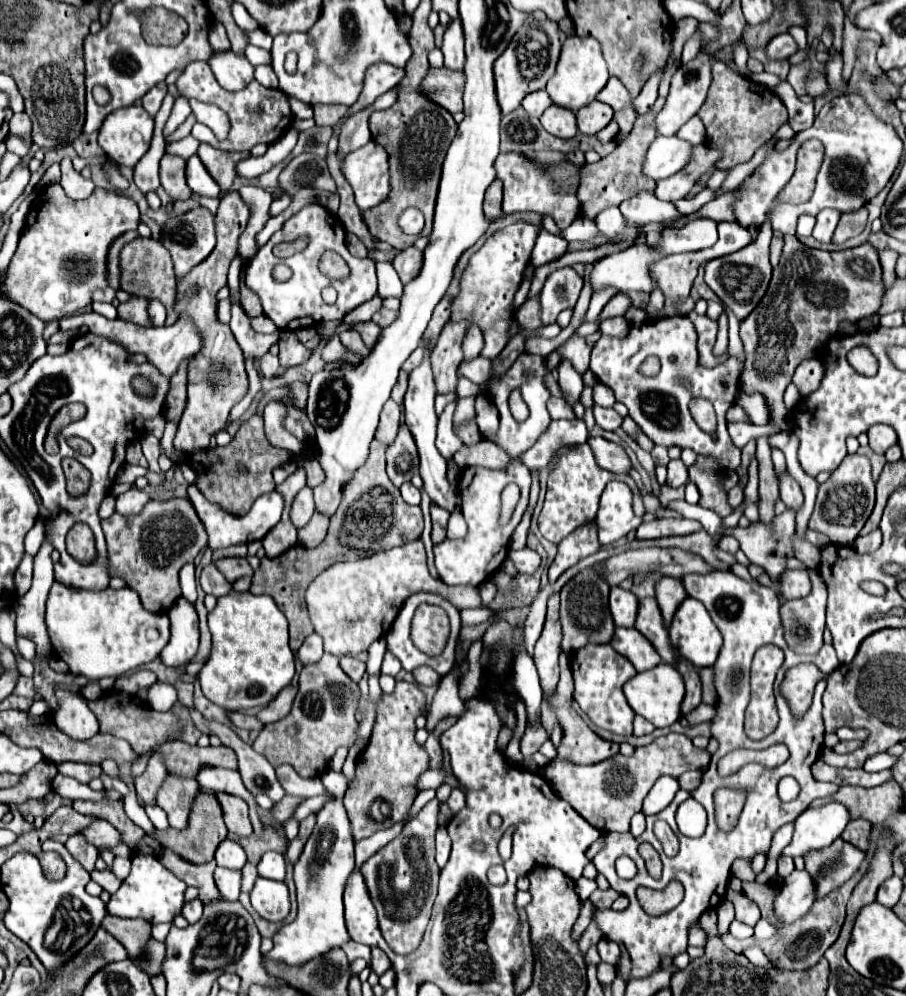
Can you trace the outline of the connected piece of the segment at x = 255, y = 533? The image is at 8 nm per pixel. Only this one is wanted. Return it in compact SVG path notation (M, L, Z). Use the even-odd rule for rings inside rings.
M189 486L187 488L187 496L189 496L189 502L193 504L197 516L201 518L205 530L207 530L207 536L209 536L209 542L207 542L207 548L211 550L217 550L217 548L229 548L233 544L247 544L247 542L253 542L253 540L261 540L281 518L281 512L283 512L283 498L275 492L271 494L263 494L261 498L255 500L253 508L245 514L245 516L233 516L225 510L221 510L217 504L211 504L199 490L197 486Z

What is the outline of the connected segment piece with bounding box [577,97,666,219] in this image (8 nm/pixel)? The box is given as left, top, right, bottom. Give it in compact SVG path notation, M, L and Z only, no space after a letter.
M658 97L649 114L645 116L637 116L635 126L631 130L631 134L625 138L625 142L621 142L613 154L601 158L595 164L585 164L583 166L583 174L581 174L581 184L577 190L577 197L583 208L583 216L593 219L601 210L609 208L609 206L619 206L623 200L635 196L641 190L653 192L655 182L651 178L645 178L645 174L641 174L641 166L645 162L645 150L649 150L653 138L657 136L657 126L655 126L655 116L657 112L663 108L666 99Z

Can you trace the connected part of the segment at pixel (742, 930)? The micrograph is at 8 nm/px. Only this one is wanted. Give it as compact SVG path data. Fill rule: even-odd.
M735 920L735 922L731 924L729 932L731 932L735 938L751 938L751 936L753 936L753 928L747 926L747 924L743 924L743 922L739 922L739 920Z

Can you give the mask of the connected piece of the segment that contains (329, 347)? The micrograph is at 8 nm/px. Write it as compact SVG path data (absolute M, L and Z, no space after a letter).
M333 334L333 338L329 338L327 344L323 346L321 358L323 358L323 362L337 362L337 360L341 360L341 358L349 358L351 364L359 364L359 360L361 360L361 356L355 358L353 354L347 354L347 352L345 352L345 348L341 346L337 334Z

